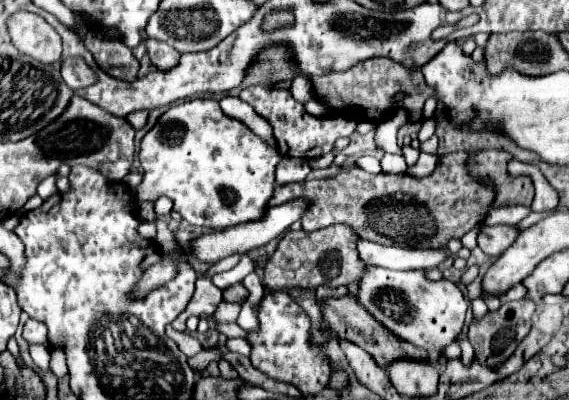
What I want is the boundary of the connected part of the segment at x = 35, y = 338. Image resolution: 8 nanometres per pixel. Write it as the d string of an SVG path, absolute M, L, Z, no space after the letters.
M32 318L24 324L22 336L24 336L24 340L26 340L30 346L32 346L32 344L48 344L48 332L46 332L44 324L38 322L38 320L32 320Z

